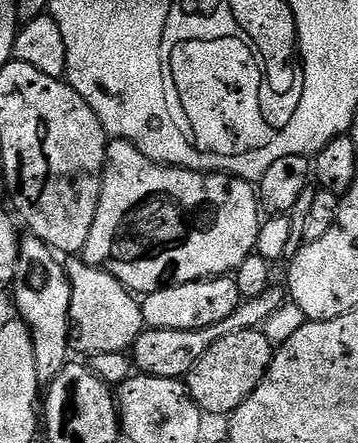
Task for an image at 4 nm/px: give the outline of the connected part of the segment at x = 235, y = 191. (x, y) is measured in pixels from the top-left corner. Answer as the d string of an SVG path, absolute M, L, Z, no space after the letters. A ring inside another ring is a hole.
M116 138L107 144L97 216L81 257L89 265L107 270L136 295L146 296L166 286L180 286L235 272L256 249L261 225L259 214L261 203L256 187L247 179L218 172L186 170L180 166L162 166L137 152L133 144Z

